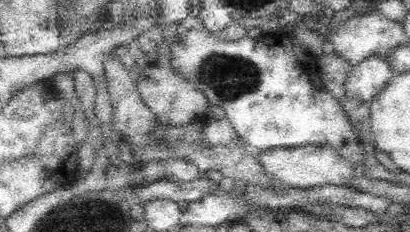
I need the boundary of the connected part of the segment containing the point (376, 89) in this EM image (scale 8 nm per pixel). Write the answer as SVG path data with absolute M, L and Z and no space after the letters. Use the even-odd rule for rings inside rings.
M368 57L350 68L344 84L346 96L369 105L393 75L391 65L384 58Z

